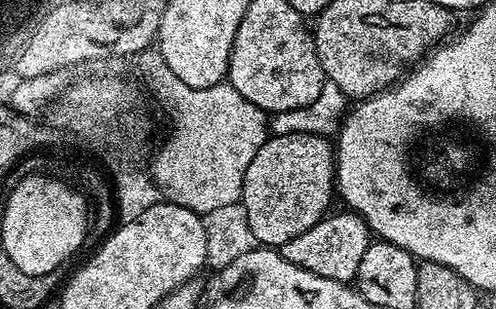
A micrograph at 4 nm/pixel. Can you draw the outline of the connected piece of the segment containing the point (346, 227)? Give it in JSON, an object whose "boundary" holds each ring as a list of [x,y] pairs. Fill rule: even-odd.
{"boundary":[[[344,210],[339,211],[325,215],[324,219],[310,226],[306,234],[298,234],[298,238],[290,238],[290,242],[282,245],[282,255],[285,259],[294,266],[300,266],[302,270],[308,270],[310,274],[322,278],[345,282],[355,281],[358,262],[362,260],[362,254],[366,254],[370,236],[365,225],[355,215]]]}

